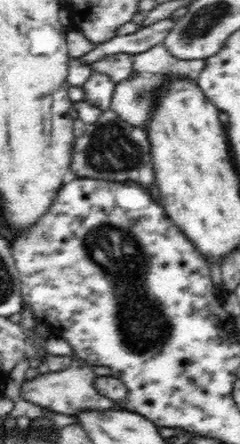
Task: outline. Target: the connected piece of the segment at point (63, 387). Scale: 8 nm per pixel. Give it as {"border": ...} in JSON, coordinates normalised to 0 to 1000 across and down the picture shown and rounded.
{"border":[[[304,806],[292,824],[242,838],[163,840],[129,856],[104,856],[88,869],[88,892],[100,901],[133,905],[175,919],[229,930],[308,935],[363,923],[467,923],[483,908],[467,899],[425,892],[396,872],[392,822],[354,811]]]}

